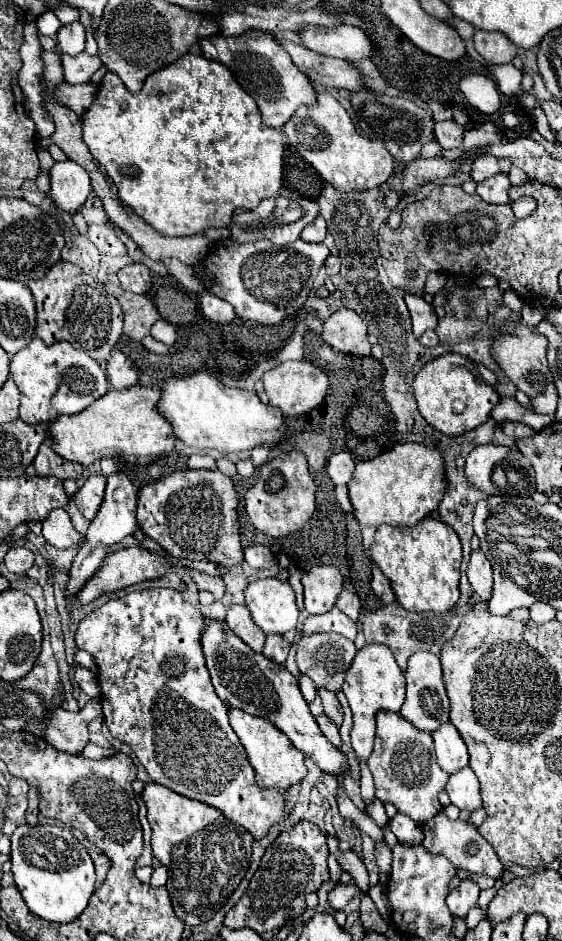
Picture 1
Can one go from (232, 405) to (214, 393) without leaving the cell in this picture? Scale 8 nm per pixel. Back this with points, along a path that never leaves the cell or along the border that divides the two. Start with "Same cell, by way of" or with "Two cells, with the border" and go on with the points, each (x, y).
Same cell, by way of (223, 398)

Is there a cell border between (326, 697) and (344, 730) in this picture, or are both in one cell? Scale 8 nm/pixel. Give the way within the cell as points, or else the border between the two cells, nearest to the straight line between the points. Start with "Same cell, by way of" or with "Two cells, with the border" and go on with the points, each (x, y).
Two cells, with the border (337, 696), (344, 712), (343, 722), (341, 724), (341, 727), (339, 728)

